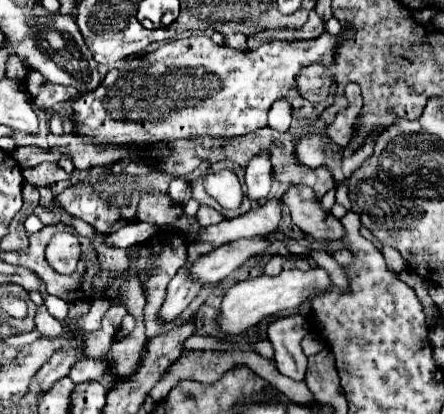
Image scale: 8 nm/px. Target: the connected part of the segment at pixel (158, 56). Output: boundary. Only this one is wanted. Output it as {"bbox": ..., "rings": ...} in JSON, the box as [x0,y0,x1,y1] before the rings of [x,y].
{"bbox":[71,33,337,145],"rings":[[[327,33],[309,41],[271,41],[255,51],[235,51],[227,45],[215,45],[209,35],[191,35],[163,43],[155,53],[133,59],[131,65],[125,65],[123,69],[109,71],[95,91],[81,95],[75,101],[71,121],[75,133],[87,137],[91,145],[157,145],[205,135],[215,139],[235,139],[267,127],[271,105],[277,99],[285,99],[303,125],[313,125],[325,107],[311,107],[311,103],[297,93],[295,77],[313,61],[331,65],[335,43],[337,39]]]}

